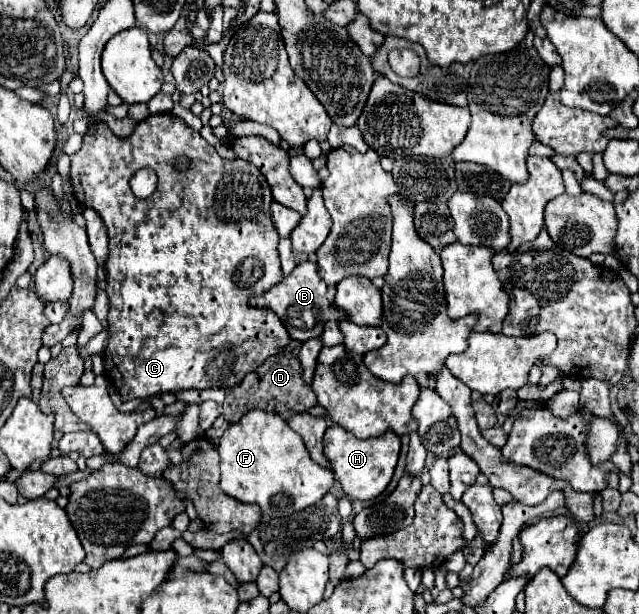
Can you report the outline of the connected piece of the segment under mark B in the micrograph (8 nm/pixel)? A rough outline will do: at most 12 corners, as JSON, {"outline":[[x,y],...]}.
{"outline":[[317,263],[249,305],[269,307],[289,337],[305,343],[329,319],[343,319],[327,299]]}

